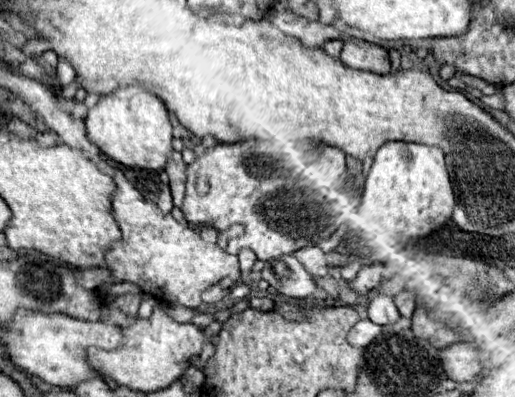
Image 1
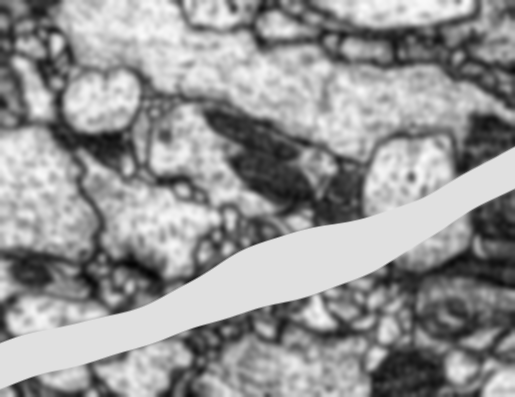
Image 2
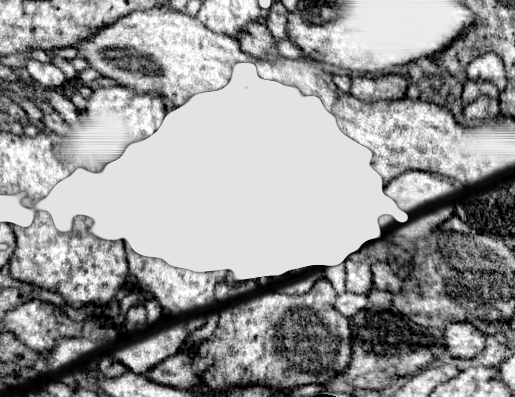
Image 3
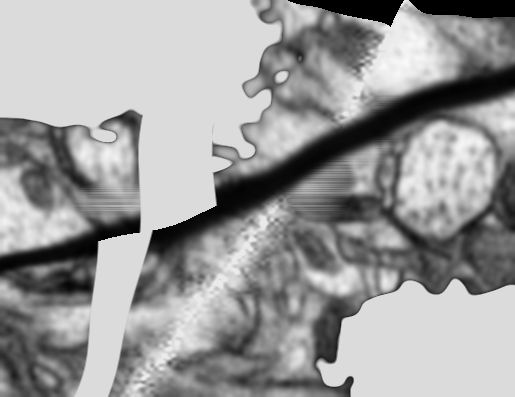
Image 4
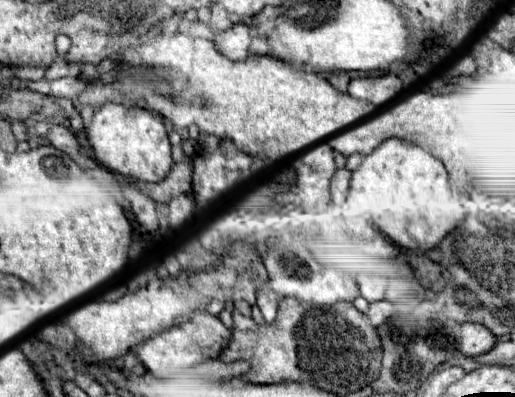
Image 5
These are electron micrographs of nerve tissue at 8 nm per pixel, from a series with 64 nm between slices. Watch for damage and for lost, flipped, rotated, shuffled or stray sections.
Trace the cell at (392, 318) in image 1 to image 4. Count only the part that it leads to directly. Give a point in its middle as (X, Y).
(388, 280)

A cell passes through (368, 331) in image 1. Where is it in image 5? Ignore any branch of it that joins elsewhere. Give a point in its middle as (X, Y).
(380, 313)

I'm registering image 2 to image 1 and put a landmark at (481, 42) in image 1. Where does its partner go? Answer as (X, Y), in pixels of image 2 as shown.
(492, 28)

